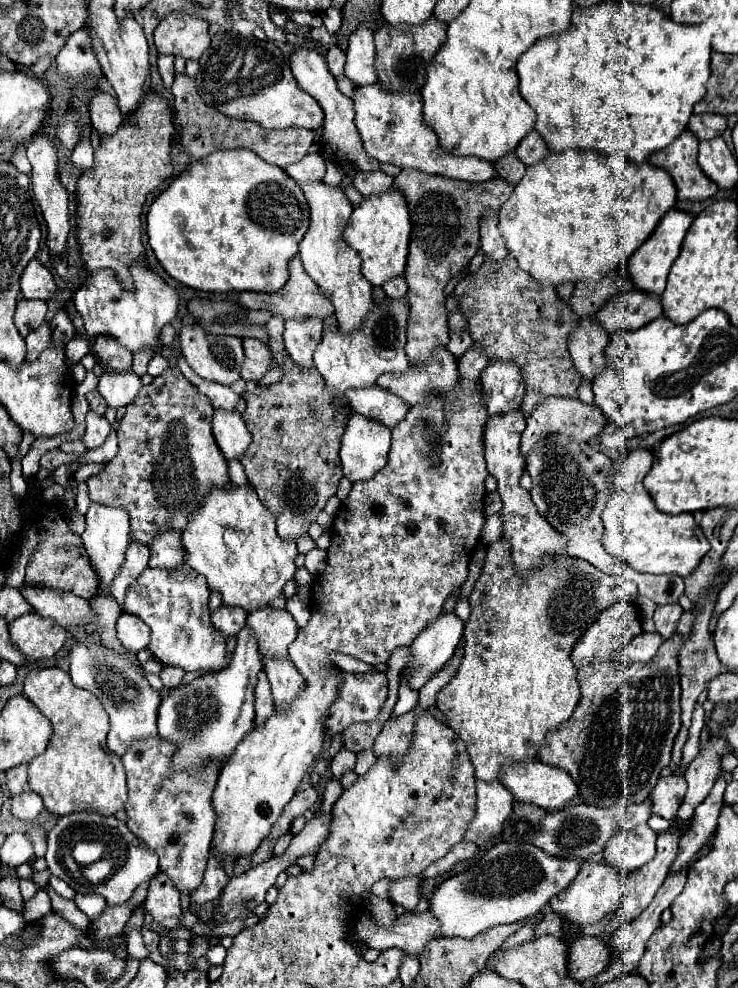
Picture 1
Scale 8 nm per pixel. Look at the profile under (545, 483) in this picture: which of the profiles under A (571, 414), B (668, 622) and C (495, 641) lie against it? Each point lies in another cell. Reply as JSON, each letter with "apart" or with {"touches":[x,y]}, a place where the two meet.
{"A":{"touches":[557,434]},"B":{"touches":[667,604]},"C":{"touches":[606,572]}}

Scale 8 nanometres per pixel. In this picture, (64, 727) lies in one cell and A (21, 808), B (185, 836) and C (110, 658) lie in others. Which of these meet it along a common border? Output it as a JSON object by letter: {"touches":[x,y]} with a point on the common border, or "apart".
{"A":{"touches":[38,794]},"B":{"touches":[125,781]},"C":{"touches":[104,710]}}

